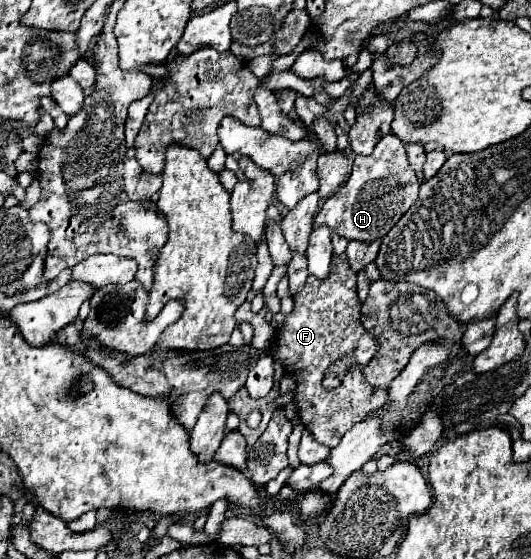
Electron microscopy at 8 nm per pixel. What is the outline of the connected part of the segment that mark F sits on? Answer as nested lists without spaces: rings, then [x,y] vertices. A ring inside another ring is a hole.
[[[344,256],[334,258],[330,274],[324,280],[312,276],[306,280],[304,288],[294,298],[294,310],[286,316],[286,324],[274,334],[274,340],[270,344],[270,354],[274,358],[274,368],[276,368],[276,380],[272,392],[266,398],[254,400],[248,396],[246,388],[242,388],[228,400],[228,408],[240,416],[238,430],[246,438],[248,446],[252,446],[264,432],[266,424],[272,418],[274,406],[282,408],[292,400],[290,392],[294,394],[300,420],[312,432],[314,440],[328,448],[338,446],[340,438],[344,436],[344,432],[352,428],[352,424],[360,422],[386,402],[386,390],[370,386],[362,374],[362,368],[372,358],[372,354],[376,354],[376,348],[378,346],[374,338],[360,324],[356,272],[350,270]],[[342,358],[350,360],[354,358],[356,366],[346,370],[340,386],[332,390],[326,388],[320,390],[320,374]],[[252,410],[260,410],[262,414],[262,422],[254,430],[246,426],[246,416]]]

